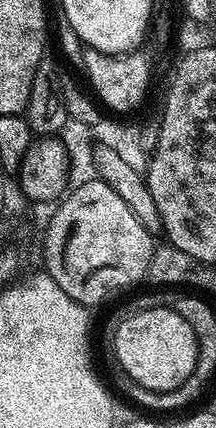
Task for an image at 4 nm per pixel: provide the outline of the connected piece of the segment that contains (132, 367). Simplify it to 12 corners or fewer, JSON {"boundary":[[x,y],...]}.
{"boundary":[[173,307],[114,333],[129,380],[153,393],[192,375],[198,340]]}

